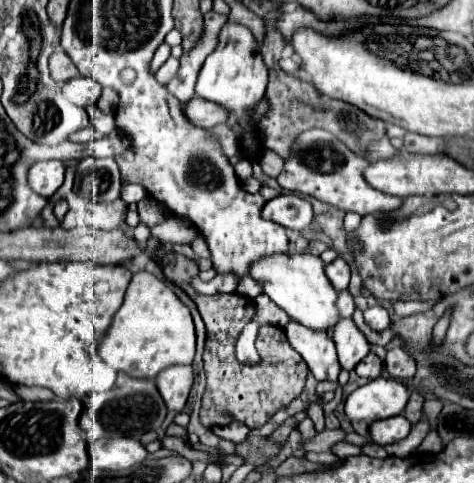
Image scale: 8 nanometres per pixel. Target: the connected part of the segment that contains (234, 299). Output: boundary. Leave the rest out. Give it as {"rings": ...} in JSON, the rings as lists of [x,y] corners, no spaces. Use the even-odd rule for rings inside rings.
{"rings":[[[166,253],[162,257],[162,271],[168,281],[176,283],[184,289],[190,299],[198,305],[198,311],[206,325],[206,347],[204,347],[204,371],[206,371],[206,393],[202,397],[200,423],[204,427],[224,427],[232,421],[232,417],[250,429],[262,427],[278,409],[290,405],[296,399],[306,383],[308,365],[304,359],[288,345],[288,339],[282,335],[282,355],[270,355],[270,359],[262,359],[258,365],[242,365],[234,357],[234,343],[240,335],[240,329],[254,317],[256,307],[250,297],[238,293],[216,293],[216,295],[200,295],[192,289],[190,281],[196,277],[196,263],[184,255]]]}

